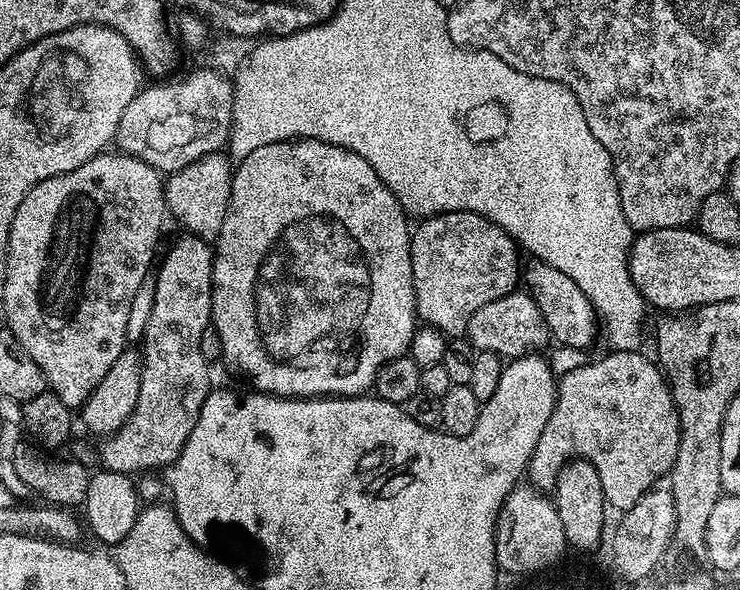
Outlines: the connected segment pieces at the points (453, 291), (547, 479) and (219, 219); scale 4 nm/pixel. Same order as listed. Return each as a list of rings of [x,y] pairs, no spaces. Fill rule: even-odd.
[[[443,212],[419,224],[411,240],[417,317],[447,337],[461,337],[479,308],[517,289],[522,276],[519,247],[508,232],[477,212]]]
[[[609,351],[608,356],[604,356],[601,360],[589,359],[582,366],[563,373],[559,377],[556,385],[556,405],[550,414],[550,422],[546,422],[546,430],[542,430],[542,438],[538,438],[538,446],[534,450],[534,454],[528,463],[527,479],[533,488],[541,490],[552,490],[556,487],[556,479],[565,464],[577,459],[583,458],[586,462],[590,462],[594,466],[594,470],[598,470],[598,478],[602,478],[604,483],[605,497],[620,496],[621,509],[627,510],[635,506],[646,493],[652,491],[656,480],[659,476],[667,477],[672,470],[672,464],[676,460],[676,455],[680,449],[680,416],[676,413],[676,404],[672,401],[672,390],[668,387],[667,379],[658,367],[655,359],[643,356],[643,351],[634,352],[613,352]]]
[[[223,151],[198,158],[198,162],[190,162],[182,170],[171,173],[164,186],[164,202],[167,211],[181,224],[181,229],[201,240],[215,241],[222,230],[222,222],[226,222],[226,210],[230,202],[232,189],[232,173],[234,164]]]

